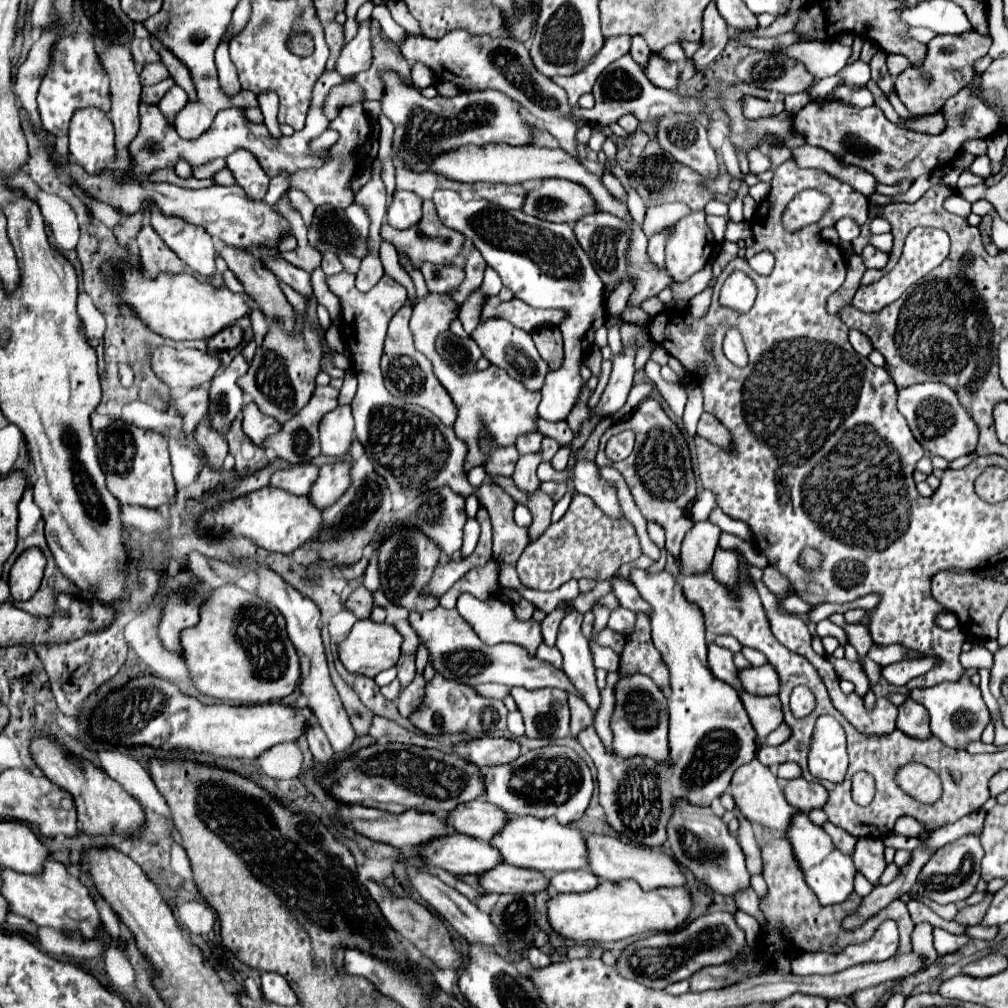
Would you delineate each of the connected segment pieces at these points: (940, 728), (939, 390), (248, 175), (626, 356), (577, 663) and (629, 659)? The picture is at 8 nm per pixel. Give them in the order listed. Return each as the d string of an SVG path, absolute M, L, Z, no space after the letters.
M964 675L956 683L940 683L936 687L912 689L910 699L914 699L916 703L922 703L928 709L932 733L942 743L946 743L948 747L954 747L954 749L966 749L968 743L978 741L984 727L990 721L990 713L988 713L988 707L984 703L984 699L982 699L980 687L974 685L968 675Z
M916 383L910 387L898 389L898 409L906 417L908 427L914 439L932 455L954 461L962 455L968 455L976 447L978 431L972 423L972 417L964 407L960 407L956 393L944 383Z
M236 149L232 155L226 157L226 167L232 171L236 185L240 185L250 199L264 197L270 177L264 173L258 159L250 151Z
M624 349L622 355L614 357L614 367L610 381L598 401L598 405L592 409L600 419L612 417L618 409L624 407L626 397L632 389L632 379L634 379L634 349Z
M570 611L560 623L556 647L564 657L562 665L564 673L568 675L576 691L584 693L582 699L596 713L600 707L600 691L596 687L596 667L592 659L590 641L582 635L580 625L582 625L582 615Z
M636 613L634 631L620 655L620 671L648 675L662 691L670 691L670 671L650 639L650 619L646 613Z

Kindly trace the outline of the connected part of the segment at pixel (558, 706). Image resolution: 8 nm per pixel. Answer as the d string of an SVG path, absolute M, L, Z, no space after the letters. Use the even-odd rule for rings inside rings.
M512 687L512 697L518 711L524 717L528 737L560 739L570 733L570 711L568 697L560 689L522 689Z

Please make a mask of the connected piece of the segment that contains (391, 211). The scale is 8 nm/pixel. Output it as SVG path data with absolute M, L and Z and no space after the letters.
M396 189L386 213L388 225L392 225L394 229L408 229L420 221L420 215L422 215L422 199L412 191Z

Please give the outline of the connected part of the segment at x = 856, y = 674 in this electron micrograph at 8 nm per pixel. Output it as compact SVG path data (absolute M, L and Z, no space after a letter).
M830 655L828 661L834 665L834 669L836 669L836 673L838 673L840 679L852 681L856 685L856 693L862 695L862 697L866 695L866 691L870 689L870 681L868 681L868 677L866 677L866 673L864 673L864 669L860 667L858 661L850 661L846 657L836 659L834 655Z

